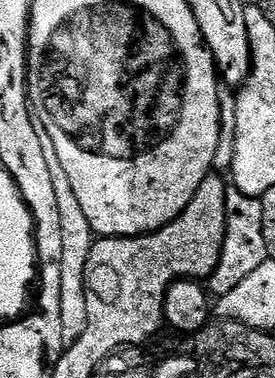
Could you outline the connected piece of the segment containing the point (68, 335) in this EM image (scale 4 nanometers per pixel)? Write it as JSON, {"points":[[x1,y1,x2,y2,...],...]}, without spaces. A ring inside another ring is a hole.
{"points":[[37,126,36,132,42,141,42,153,46,156,46,166,50,173,50,181,54,185,54,197,58,201,58,225,62,225,62,257,60,258,60,308,62,309,62,337,65,344,70,345,82,337,86,329,86,257,90,257,90,249,94,242,94,232,90,221,86,221,86,213,82,213,82,204,74,197,74,188,70,185,70,177,66,177,66,169,62,169,62,160,54,150,54,141,46,133,46,129]]}

